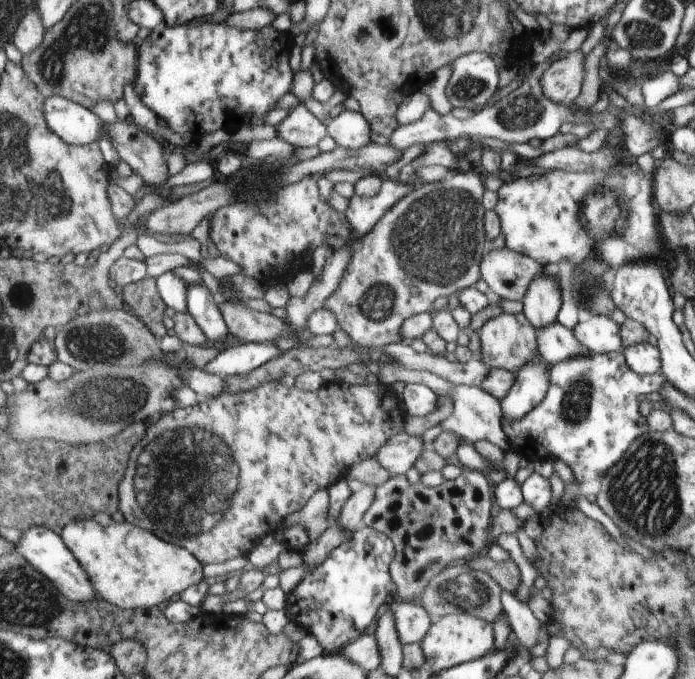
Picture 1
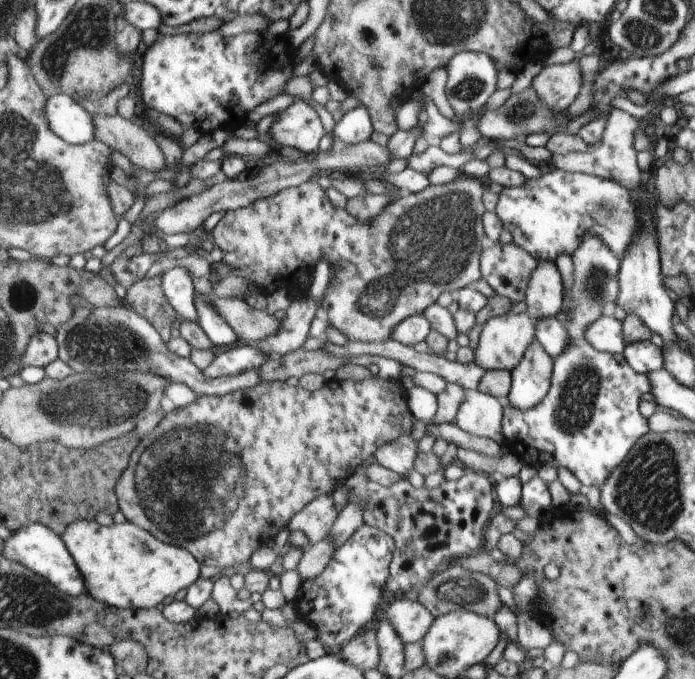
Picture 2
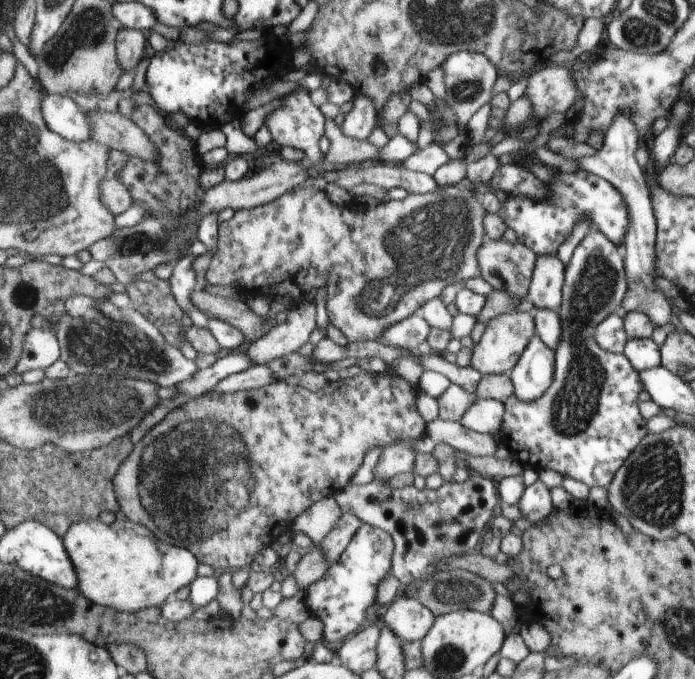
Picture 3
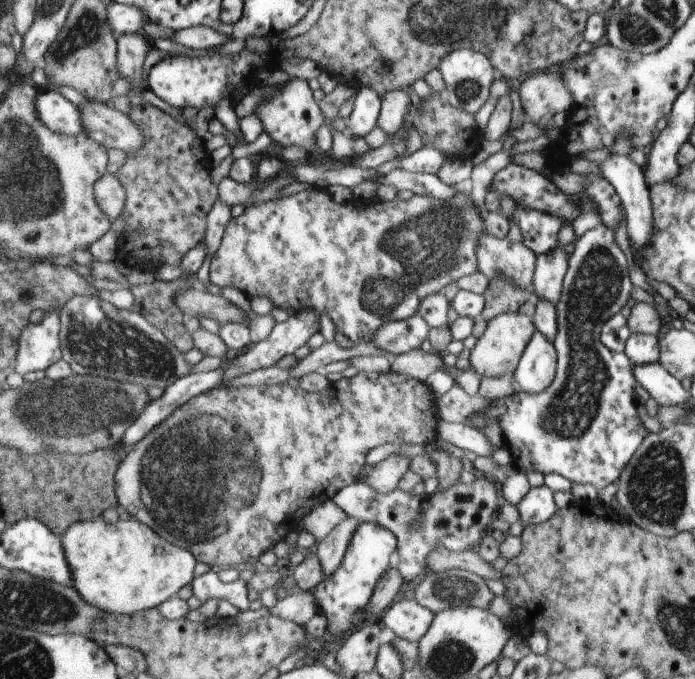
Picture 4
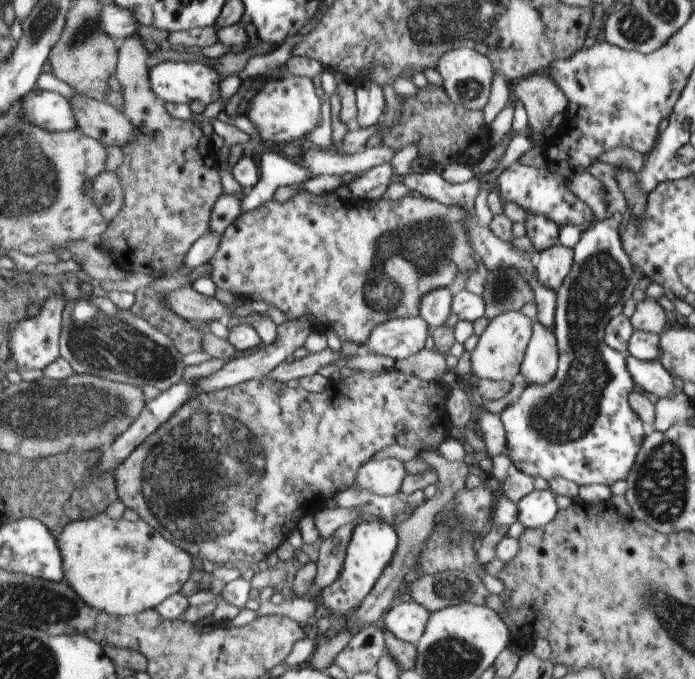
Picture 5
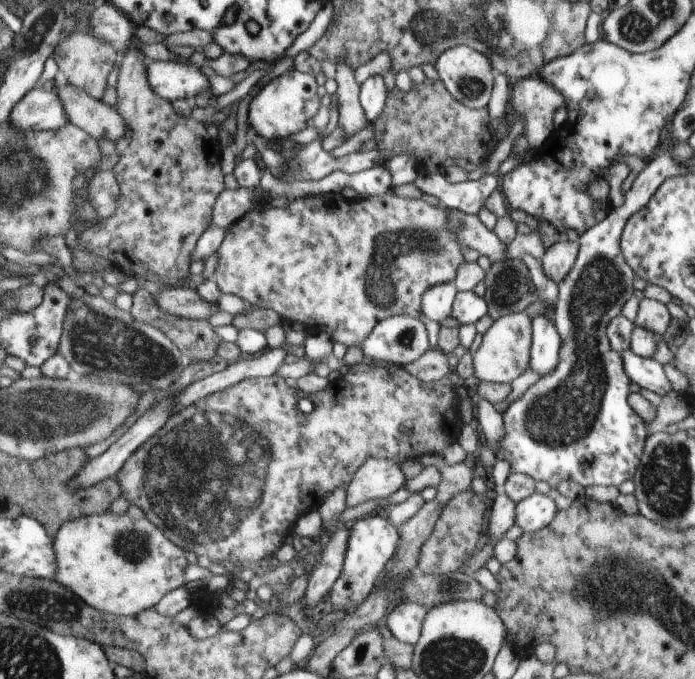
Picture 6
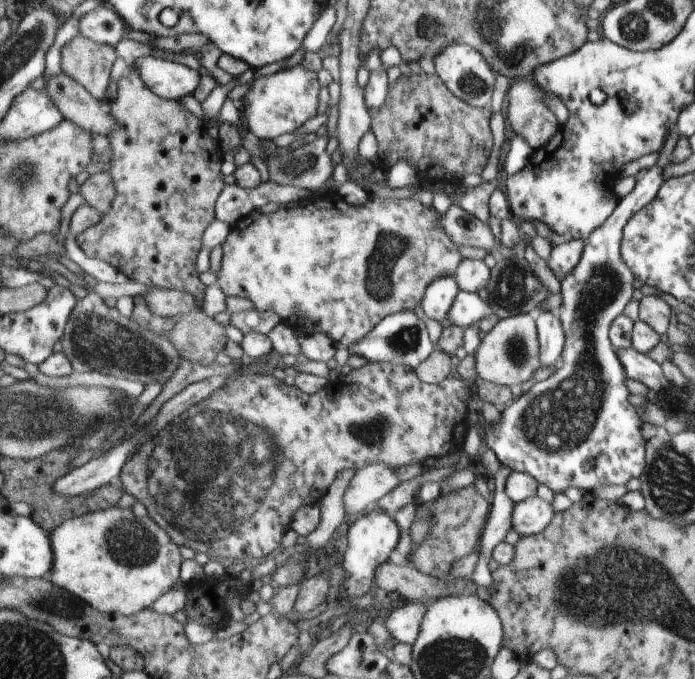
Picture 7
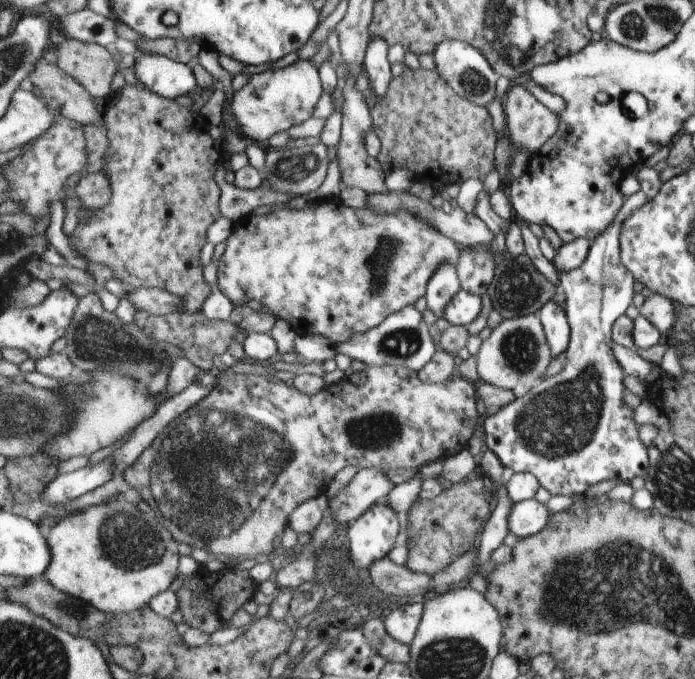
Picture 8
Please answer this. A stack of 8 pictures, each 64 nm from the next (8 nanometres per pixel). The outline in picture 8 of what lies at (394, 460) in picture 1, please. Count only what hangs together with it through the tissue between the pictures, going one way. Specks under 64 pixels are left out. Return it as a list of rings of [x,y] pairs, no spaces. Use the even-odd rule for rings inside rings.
[[[377,468],[359,469],[354,478],[330,501],[329,509],[338,520],[338,526],[347,527],[348,522],[362,516],[372,505],[388,496],[394,485],[385,472]]]

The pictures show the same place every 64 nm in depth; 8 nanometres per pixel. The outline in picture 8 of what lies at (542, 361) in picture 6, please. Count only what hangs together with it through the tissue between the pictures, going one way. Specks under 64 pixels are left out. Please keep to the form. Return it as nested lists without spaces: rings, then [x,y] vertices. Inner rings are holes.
[[[550,300],[538,312],[538,316],[546,332],[546,342],[550,344],[550,352],[556,358],[570,344],[570,324],[564,307]]]

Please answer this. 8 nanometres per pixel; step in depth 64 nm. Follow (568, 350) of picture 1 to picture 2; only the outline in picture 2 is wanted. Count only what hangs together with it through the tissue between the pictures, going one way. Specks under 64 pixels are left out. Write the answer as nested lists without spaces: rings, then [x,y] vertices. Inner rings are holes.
[[[546,316],[536,320],[537,340],[542,344],[542,348],[548,352],[552,361],[558,358],[564,348],[570,344],[570,334],[566,330],[563,322],[558,320],[558,316]]]

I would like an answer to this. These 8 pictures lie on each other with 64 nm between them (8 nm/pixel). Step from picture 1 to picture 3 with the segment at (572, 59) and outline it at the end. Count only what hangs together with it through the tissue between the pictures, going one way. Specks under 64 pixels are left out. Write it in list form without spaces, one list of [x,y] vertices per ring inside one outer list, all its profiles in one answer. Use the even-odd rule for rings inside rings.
[[[549,65],[528,78],[524,96],[530,100],[536,123],[550,114],[567,113],[578,97],[578,87],[570,65]]]

